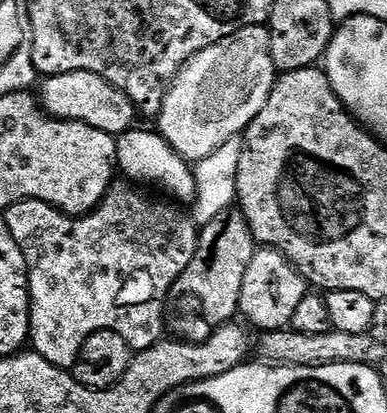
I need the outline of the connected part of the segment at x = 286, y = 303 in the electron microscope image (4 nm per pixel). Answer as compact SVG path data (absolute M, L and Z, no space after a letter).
M258 247L251 258L251 266L247 266L247 274L243 274L243 290L239 290L239 312L242 317L246 316L244 319L254 329L257 327L258 333L280 332L289 328L289 323L295 314L295 310L299 307L299 302L303 302L306 294L307 285L304 278L282 252L277 252L274 248Z

